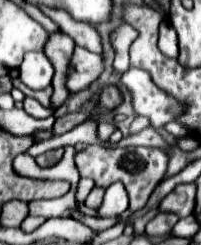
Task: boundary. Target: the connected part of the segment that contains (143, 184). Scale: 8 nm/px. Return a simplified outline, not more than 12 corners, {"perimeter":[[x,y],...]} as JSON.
{"perimeter":[[90,145],[78,173],[106,187],[122,181],[130,211],[146,205],[166,175],[158,147]]}

